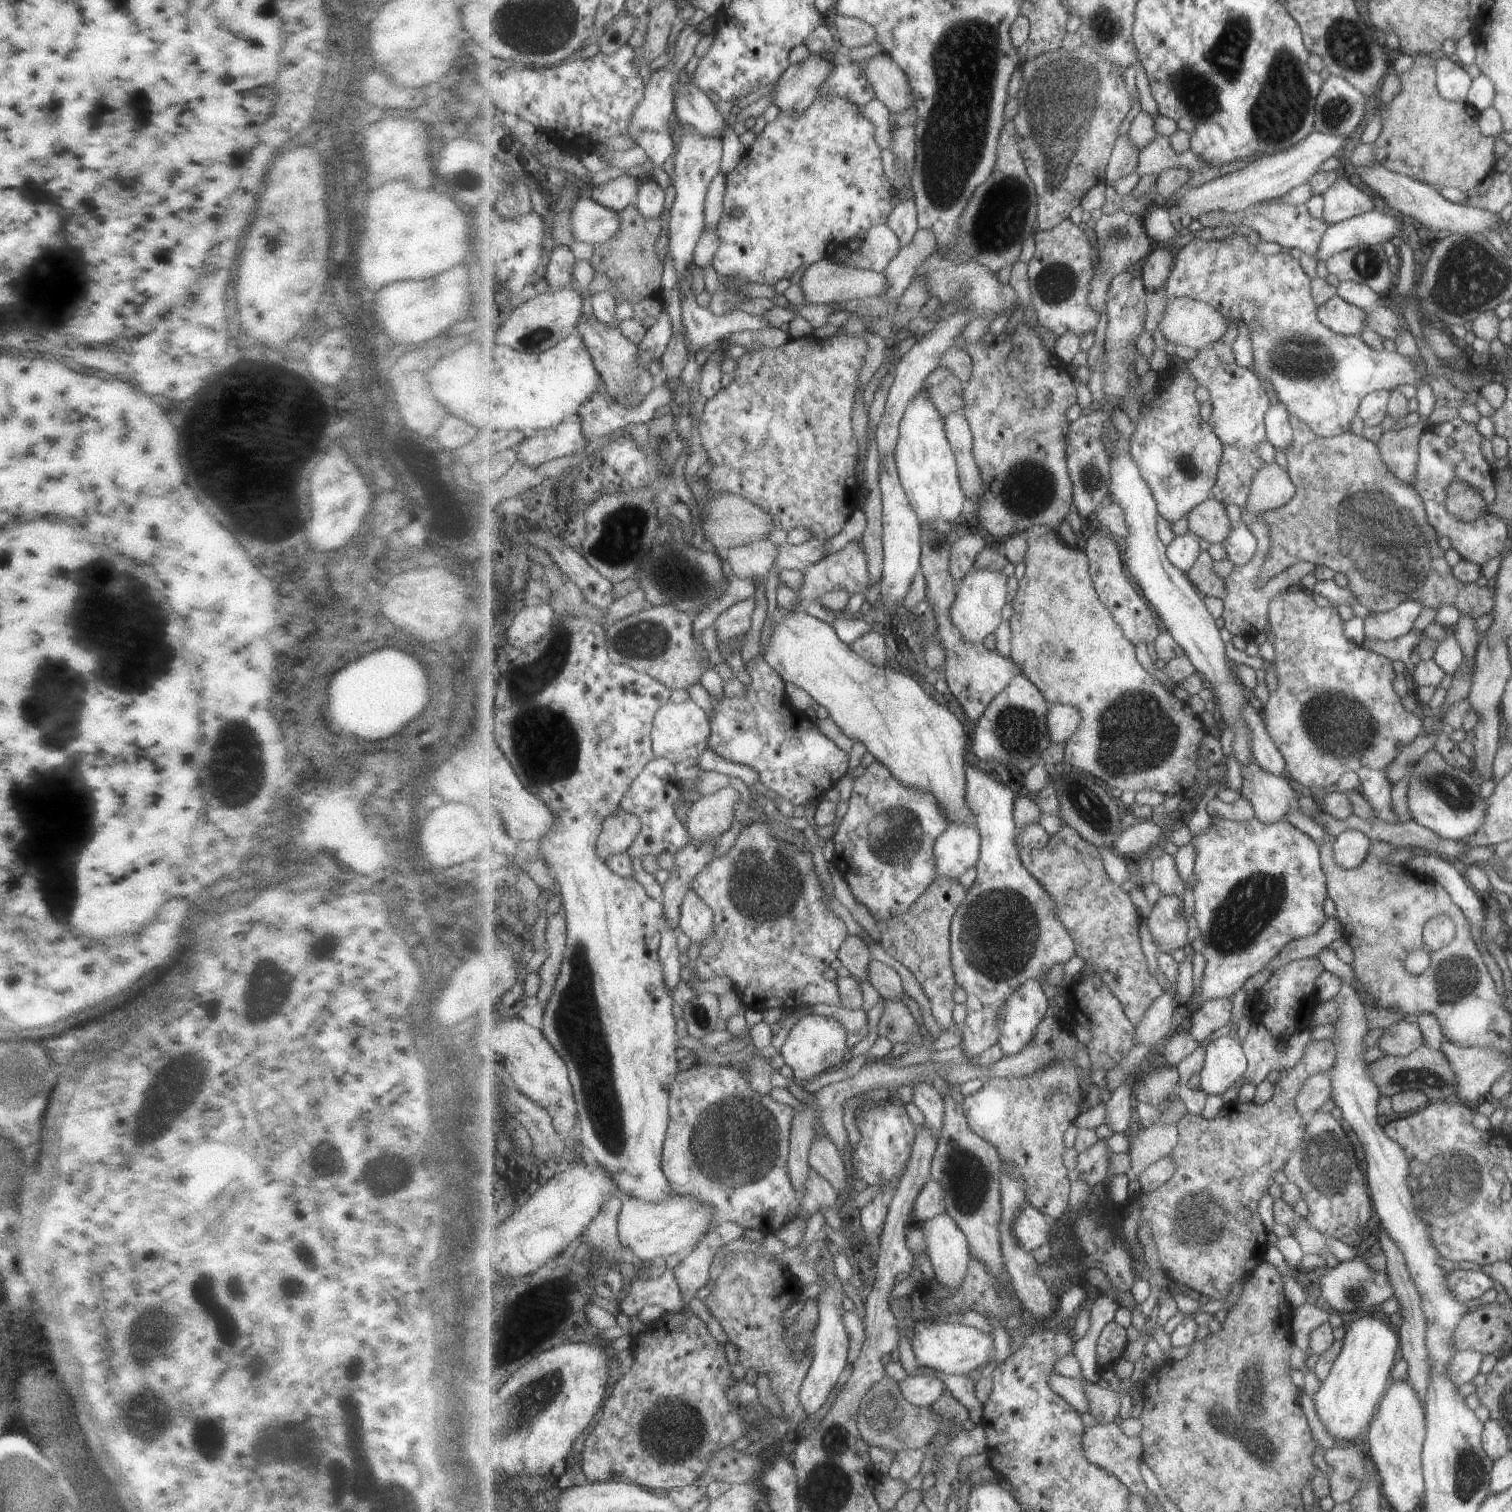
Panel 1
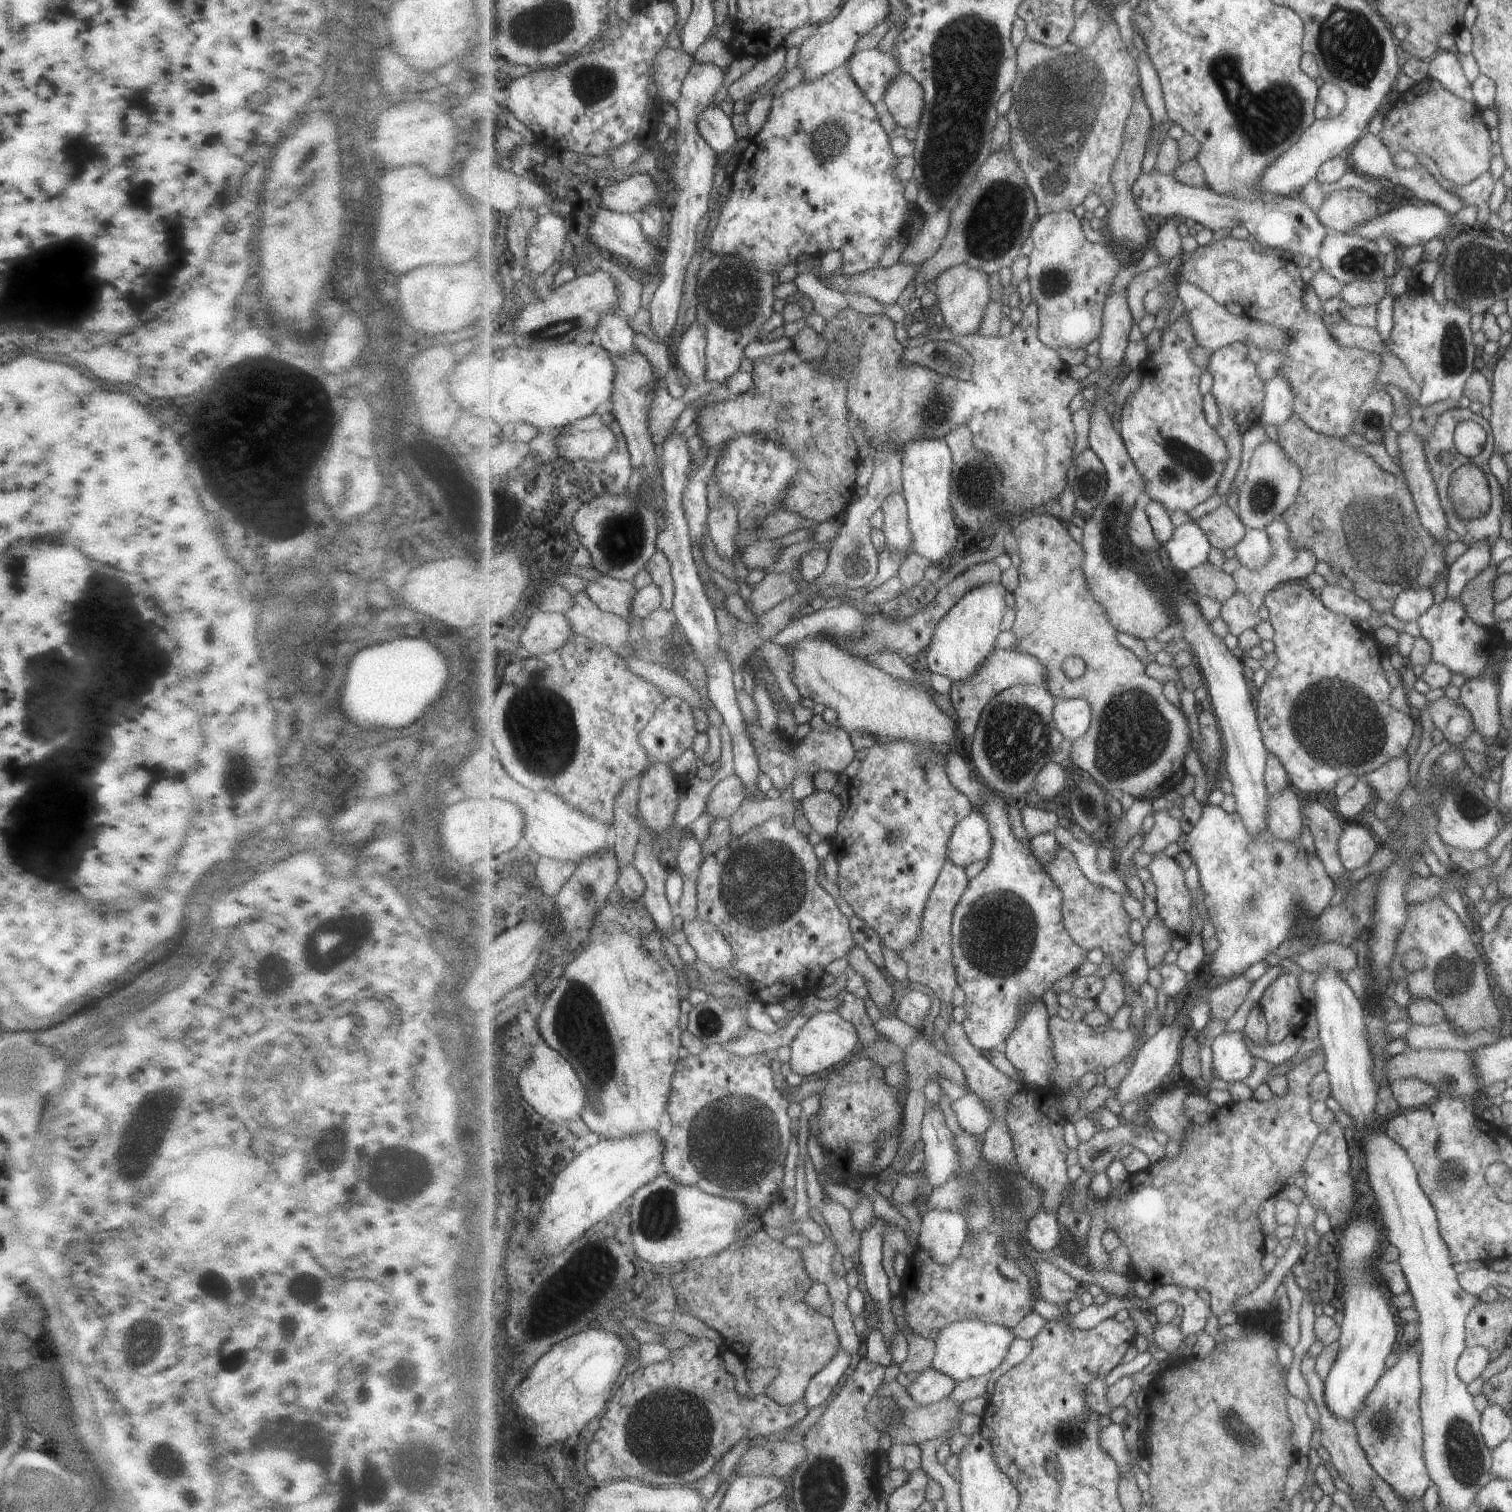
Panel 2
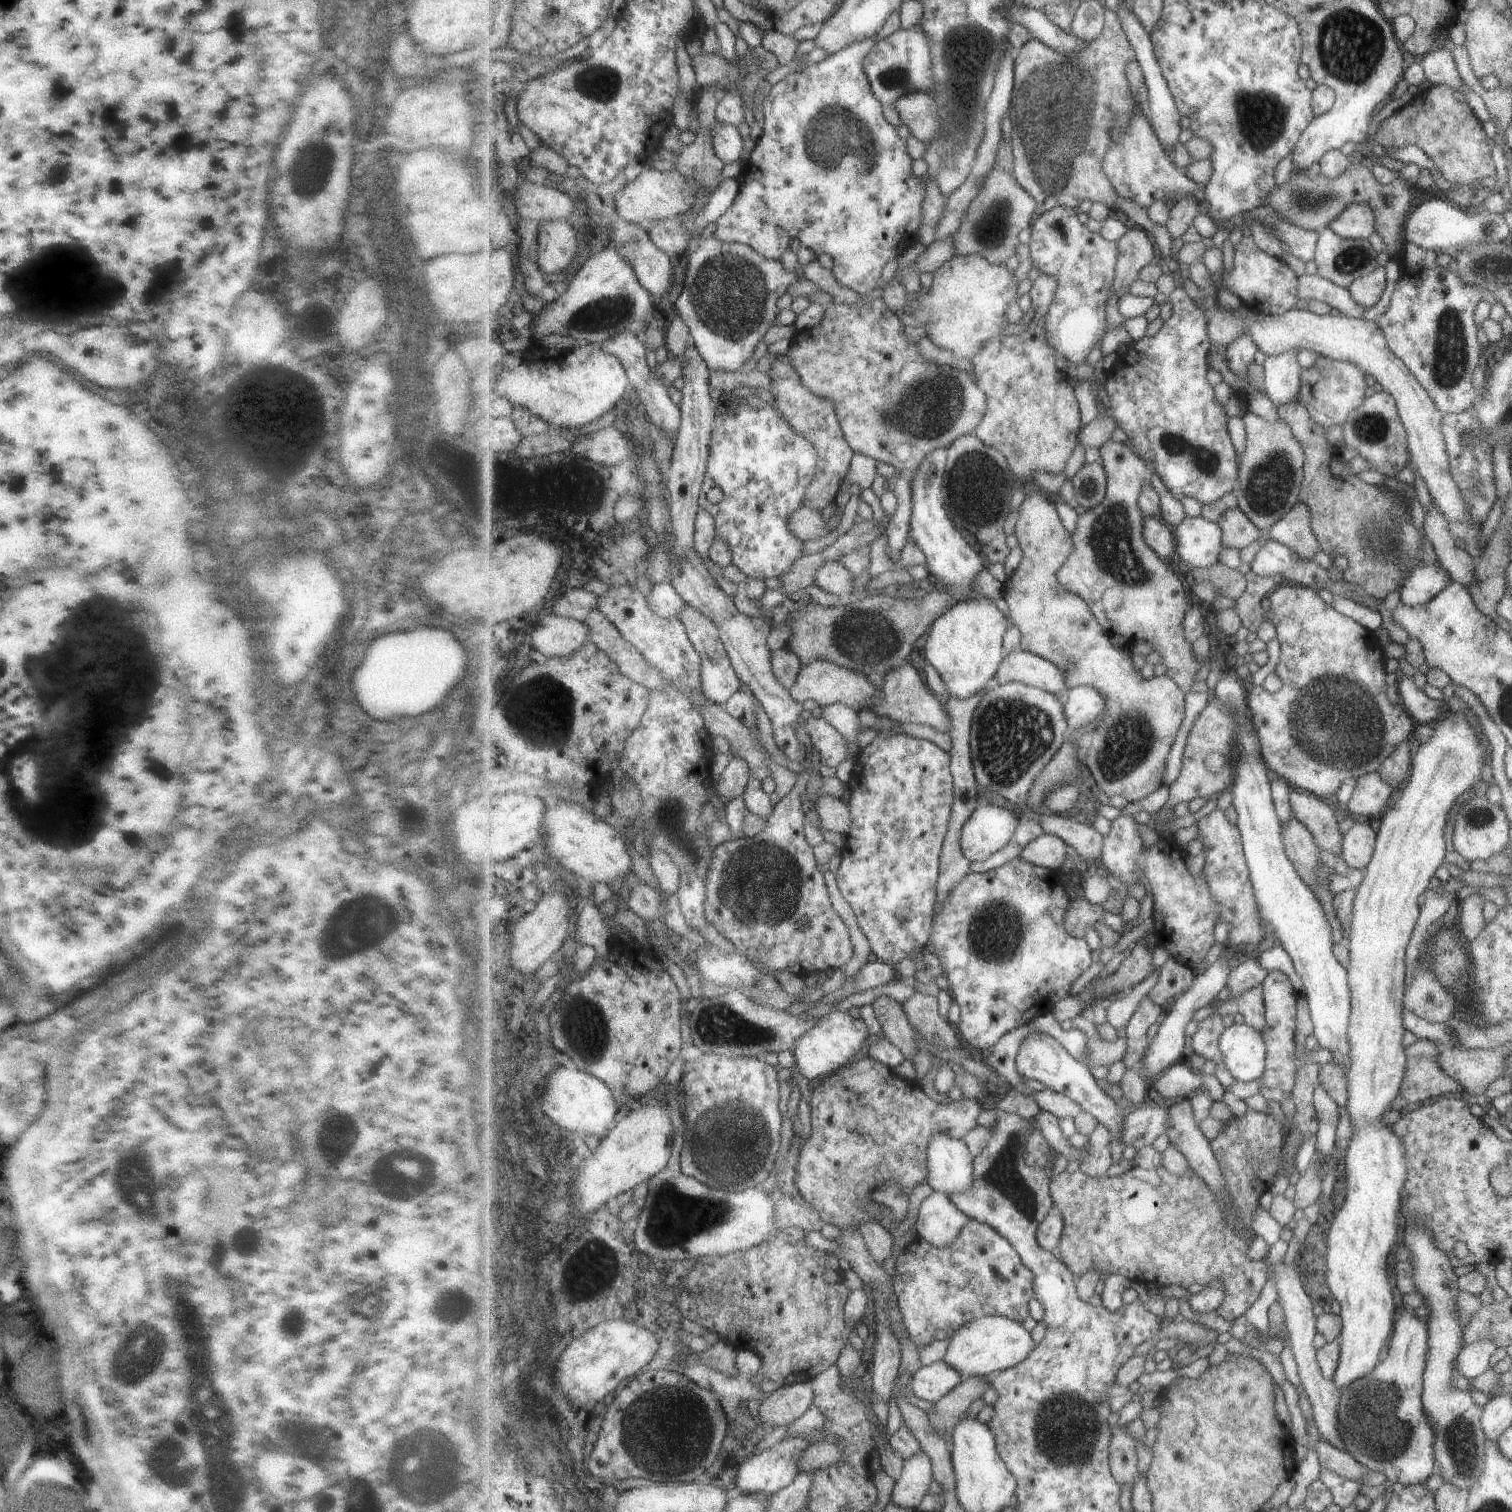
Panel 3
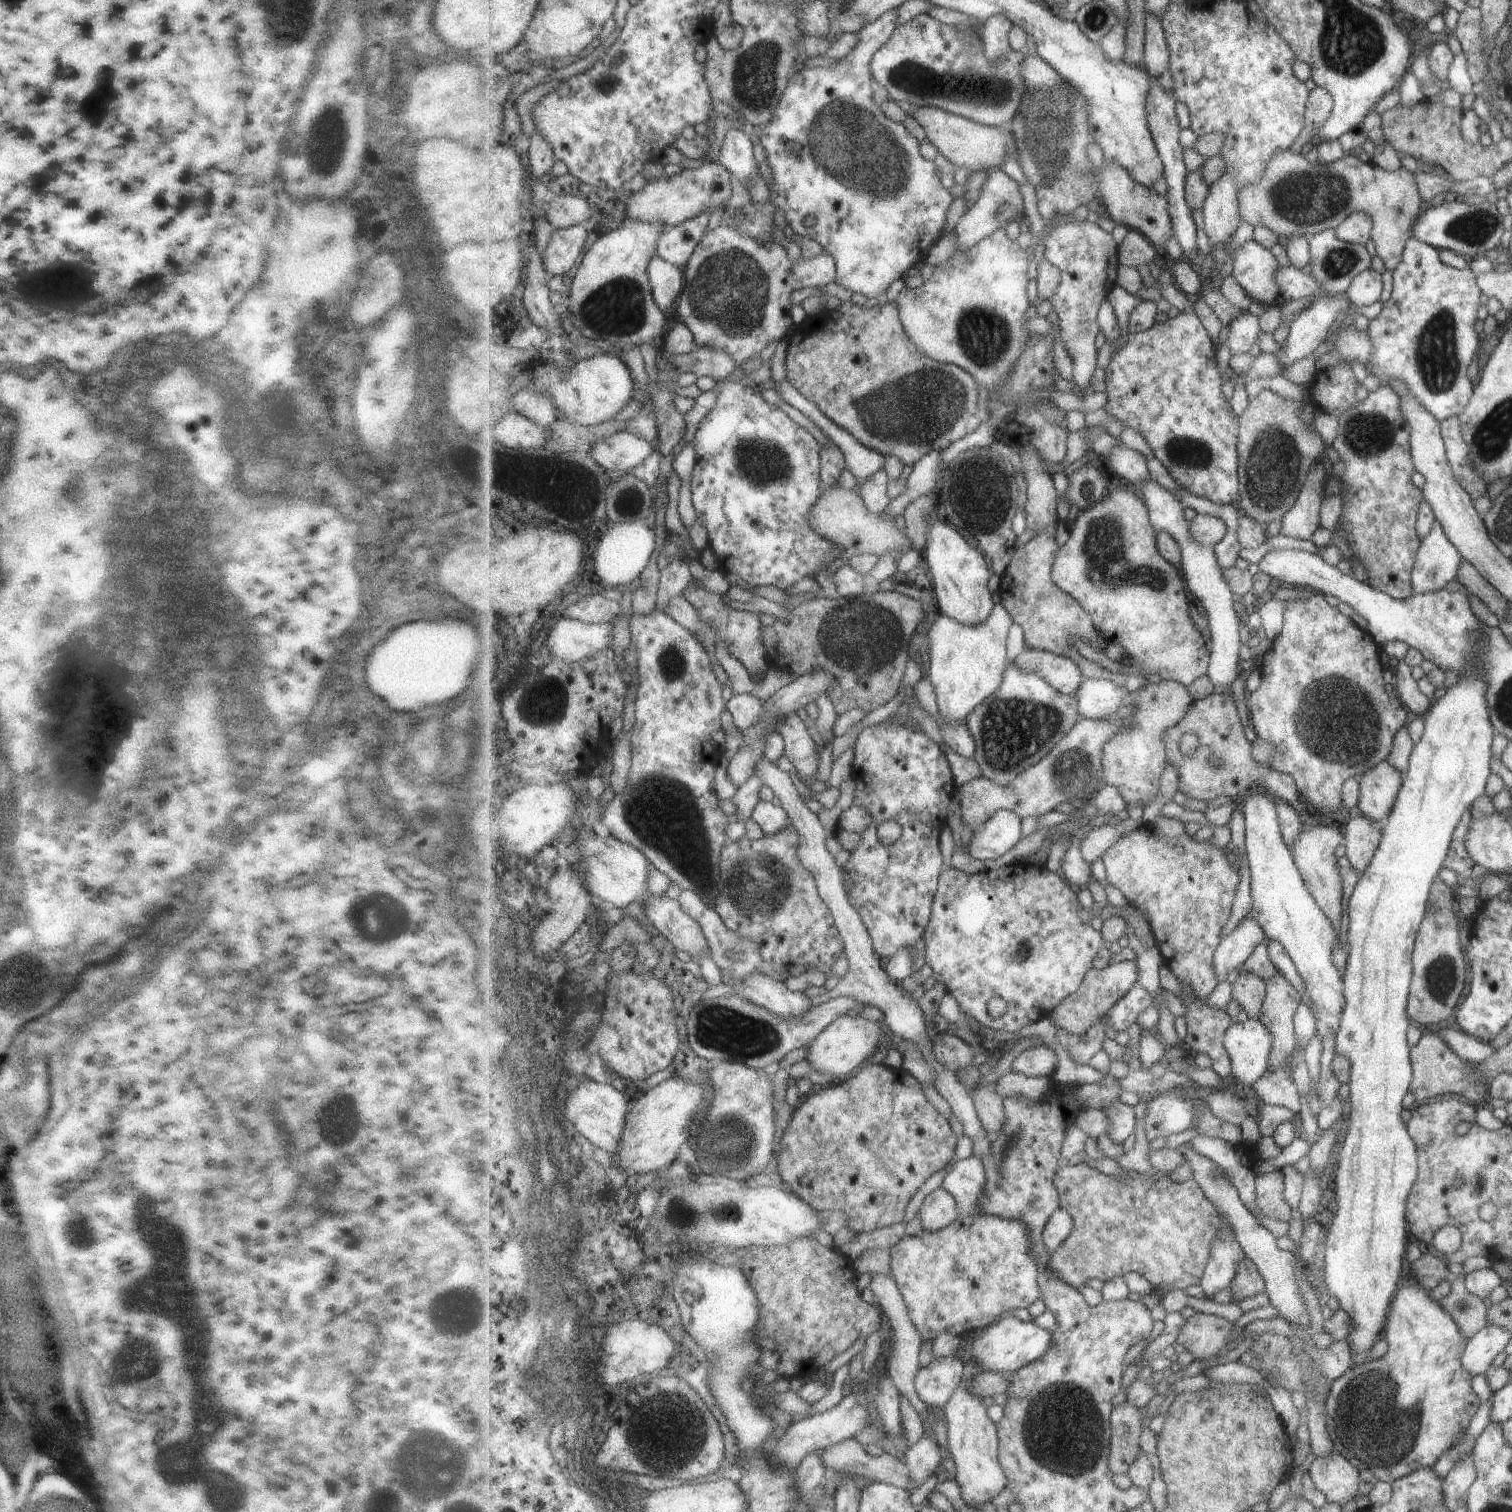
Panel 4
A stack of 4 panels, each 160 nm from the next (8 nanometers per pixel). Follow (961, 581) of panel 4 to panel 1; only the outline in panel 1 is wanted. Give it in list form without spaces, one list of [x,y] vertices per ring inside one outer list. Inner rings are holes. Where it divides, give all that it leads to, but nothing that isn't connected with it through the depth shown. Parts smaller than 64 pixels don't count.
[[[923,390],[906,408],[894,455],[903,488],[918,514],[921,526],[937,519],[955,522],[965,506],[956,453],[948,441],[942,412]]]

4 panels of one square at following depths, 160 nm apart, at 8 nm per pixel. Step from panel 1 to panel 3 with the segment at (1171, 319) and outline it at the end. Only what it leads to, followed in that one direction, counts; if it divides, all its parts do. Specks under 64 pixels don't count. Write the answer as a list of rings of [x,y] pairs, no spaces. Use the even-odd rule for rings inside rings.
[[[1199,289],[1204,313],[1208,320],[1209,340],[1212,344],[1227,348],[1233,341],[1247,333],[1251,335],[1259,350],[1266,355],[1280,355],[1305,348],[1332,359],[1357,363],[1375,377],[1377,382],[1383,386],[1383,390],[1396,401],[1401,424],[1408,433],[1410,463],[1423,479],[1433,506],[1447,519],[1449,532],[1454,540],[1463,542],[1464,551],[1473,559],[1480,555],[1483,543],[1478,539],[1479,525],[1470,519],[1466,502],[1448,469],[1448,458],[1440,429],[1442,414],[1433,406],[1418,380],[1387,348],[1385,333],[1375,321],[1354,319],[1343,314],[1338,316],[1317,315],[1305,309],[1293,309],[1282,315],[1249,311],[1246,317],[1241,317],[1234,311],[1220,309],[1215,297],[1213,298],[1204,289]]]

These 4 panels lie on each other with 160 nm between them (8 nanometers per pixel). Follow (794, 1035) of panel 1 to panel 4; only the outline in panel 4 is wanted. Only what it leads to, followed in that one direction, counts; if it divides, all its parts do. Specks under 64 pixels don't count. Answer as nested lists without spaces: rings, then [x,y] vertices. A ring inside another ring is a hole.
[[[844,1014],[836,1018],[829,1026],[809,1043],[805,1059],[812,1064],[815,1071],[831,1074],[839,1080],[849,1077],[861,1068],[861,1062],[869,1058],[881,1044],[883,1026],[879,1021],[866,1019],[863,1015],[849,1016]]]

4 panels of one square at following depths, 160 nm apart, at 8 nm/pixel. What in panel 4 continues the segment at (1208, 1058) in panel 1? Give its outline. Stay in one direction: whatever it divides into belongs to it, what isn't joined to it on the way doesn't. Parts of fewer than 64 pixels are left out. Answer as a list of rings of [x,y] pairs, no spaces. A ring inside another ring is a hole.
[[[1247,1018],[1244,1022],[1236,1022],[1226,1032],[1224,1043],[1232,1060],[1232,1074],[1240,1084],[1252,1086],[1268,1071],[1274,1038],[1272,1029],[1260,1019]]]

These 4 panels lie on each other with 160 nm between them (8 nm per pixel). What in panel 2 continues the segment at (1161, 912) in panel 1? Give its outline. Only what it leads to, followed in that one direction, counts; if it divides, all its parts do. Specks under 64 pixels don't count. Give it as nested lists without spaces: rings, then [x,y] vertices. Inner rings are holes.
[[[1158,912],[1144,922],[1143,941],[1149,968],[1158,969],[1163,964],[1163,958],[1173,948],[1171,944],[1175,937],[1176,932],[1164,923]]]

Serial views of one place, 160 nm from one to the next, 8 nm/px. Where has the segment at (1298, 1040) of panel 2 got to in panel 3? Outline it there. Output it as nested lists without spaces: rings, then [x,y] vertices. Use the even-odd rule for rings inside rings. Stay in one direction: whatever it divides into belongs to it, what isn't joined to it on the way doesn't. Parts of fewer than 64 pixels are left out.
[[[1271,947],[1267,951],[1263,951],[1258,954],[1259,964],[1269,972],[1271,971],[1281,971],[1285,973],[1290,981],[1293,983],[1295,990],[1298,992],[1297,995],[1297,1009],[1299,1008],[1299,1000],[1306,998],[1304,996],[1304,984],[1302,978],[1294,967],[1294,960],[1291,955],[1285,950],[1285,947]]]

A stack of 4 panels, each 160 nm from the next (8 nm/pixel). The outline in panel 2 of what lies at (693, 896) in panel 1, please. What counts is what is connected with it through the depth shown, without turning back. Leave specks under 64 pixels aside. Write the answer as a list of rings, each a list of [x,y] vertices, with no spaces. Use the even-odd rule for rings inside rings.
[[[697,916],[693,920],[684,920],[682,930],[699,960],[709,968],[721,971],[723,967],[733,966],[733,947],[717,925]]]

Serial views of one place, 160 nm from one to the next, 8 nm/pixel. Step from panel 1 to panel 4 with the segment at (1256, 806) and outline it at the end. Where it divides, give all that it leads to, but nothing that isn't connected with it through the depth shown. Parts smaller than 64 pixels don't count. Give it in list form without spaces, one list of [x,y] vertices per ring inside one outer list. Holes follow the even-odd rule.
[[[1336,820],[1329,825],[1302,830],[1292,850],[1297,868],[1300,868],[1300,873],[1304,877],[1309,892],[1320,904],[1320,907],[1330,916],[1337,932],[1340,931],[1341,926],[1343,887],[1340,870],[1337,870],[1338,864],[1337,858],[1335,858],[1335,850],[1339,848],[1339,844],[1344,844],[1345,839],[1345,833],[1341,831],[1341,827]]]

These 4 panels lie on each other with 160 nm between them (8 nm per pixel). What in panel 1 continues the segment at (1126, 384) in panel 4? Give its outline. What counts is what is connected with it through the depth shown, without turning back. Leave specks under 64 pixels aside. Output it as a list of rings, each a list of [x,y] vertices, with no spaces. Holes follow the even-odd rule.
[[[1184,365],[1169,366],[1165,374],[1169,376],[1168,386],[1159,386],[1148,399],[1150,410],[1140,414],[1130,439],[1132,455],[1142,470],[1141,475],[1152,488],[1159,516],[1174,523],[1212,496],[1224,455],[1224,444],[1210,422],[1199,416],[1201,404],[1195,396],[1195,390],[1200,386],[1197,379]]]

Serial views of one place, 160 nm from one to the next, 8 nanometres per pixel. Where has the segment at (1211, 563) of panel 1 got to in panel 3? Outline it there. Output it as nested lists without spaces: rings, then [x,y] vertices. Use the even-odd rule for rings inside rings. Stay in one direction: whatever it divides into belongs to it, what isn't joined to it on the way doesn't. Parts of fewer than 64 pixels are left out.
[[[1219,562],[1212,567],[1195,567],[1192,569],[1191,576],[1194,581],[1214,584],[1219,595],[1233,600],[1243,595],[1248,587],[1248,578],[1245,573]]]

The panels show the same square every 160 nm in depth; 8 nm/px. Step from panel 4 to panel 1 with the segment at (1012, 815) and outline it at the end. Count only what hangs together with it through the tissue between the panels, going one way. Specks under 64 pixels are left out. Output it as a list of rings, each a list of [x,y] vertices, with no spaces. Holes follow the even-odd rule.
[[[953,822],[934,846],[938,875],[961,878],[980,862],[981,832],[976,824]]]

